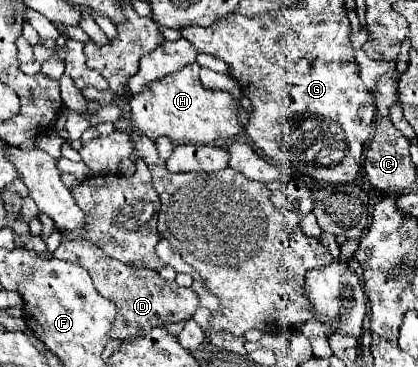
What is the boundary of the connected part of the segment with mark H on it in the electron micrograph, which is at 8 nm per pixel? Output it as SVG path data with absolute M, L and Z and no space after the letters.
M189 64L175 74L159 80L155 92L131 94L129 98L129 116L121 116L115 122L117 130L139 130L151 140L159 136L171 138L177 144L211 144L218 140L227 140L243 130L237 116L239 108L231 94L211 90L207 92L199 82L199 66Z

